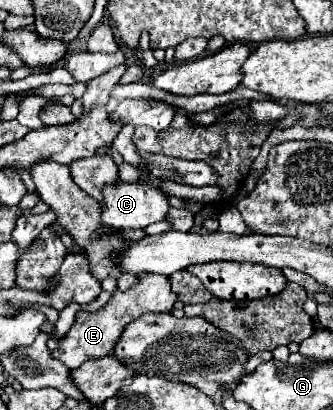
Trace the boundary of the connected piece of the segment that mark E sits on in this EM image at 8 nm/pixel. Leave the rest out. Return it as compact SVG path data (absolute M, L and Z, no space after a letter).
M145 274L137 276L137 284L125 292L115 290L111 294L111 300L95 314L89 314L85 310L77 312L77 320L73 328L67 332L65 340L59 342L59 348L53 352L53 358L61 360L67 368L77 368L85 360L103 358L113 352L115 342L119 340L123 328L133 322L135 318L143 316L145 312L171 312L173 304L177 302L177 294L171 290L171 282L167 276L161 274Z

